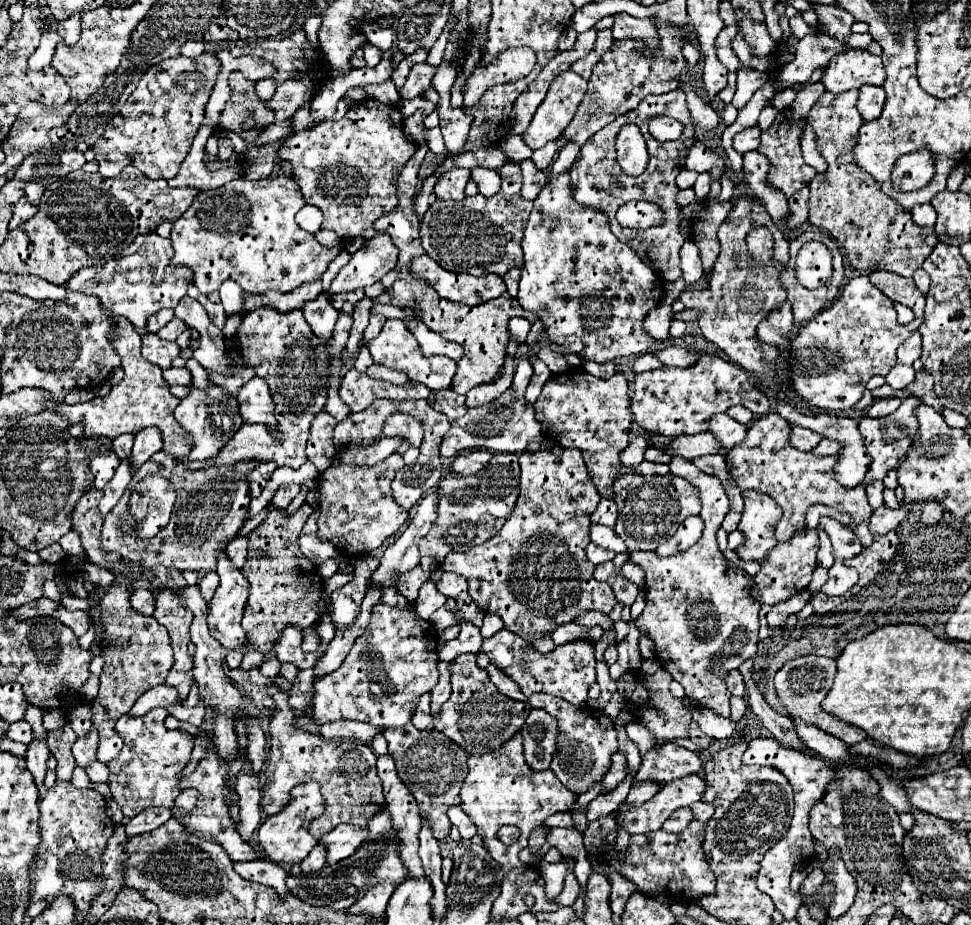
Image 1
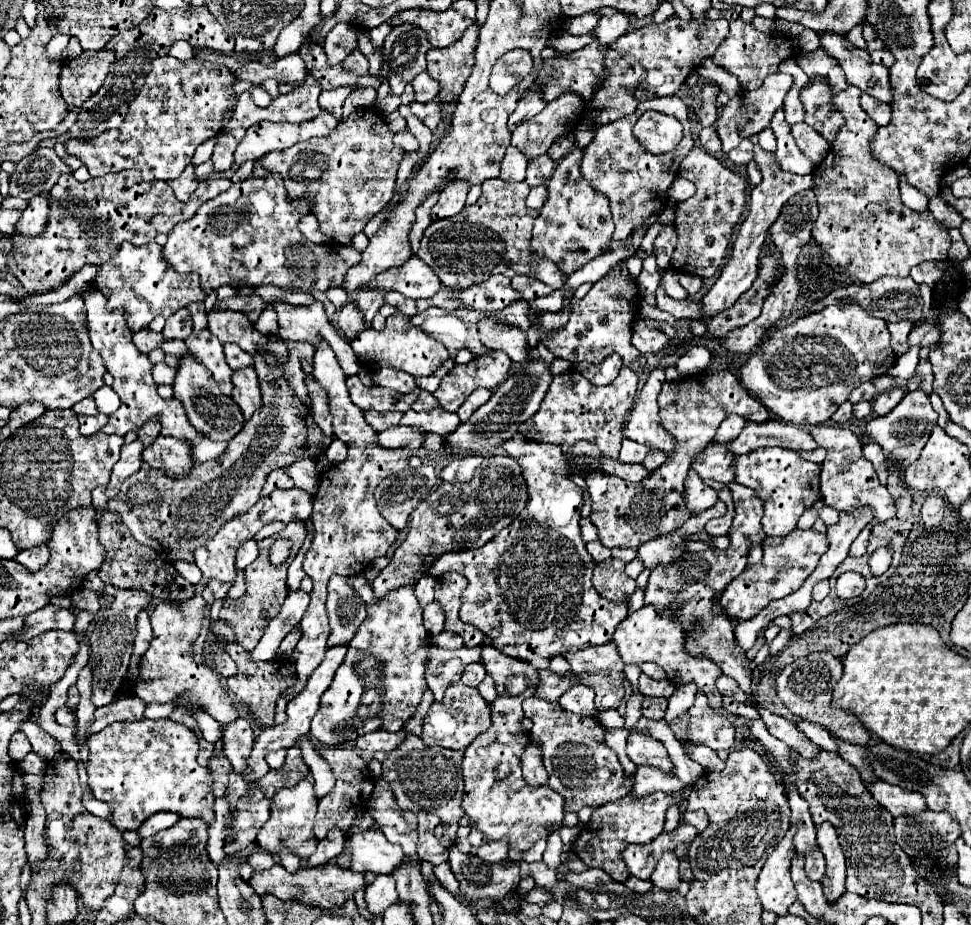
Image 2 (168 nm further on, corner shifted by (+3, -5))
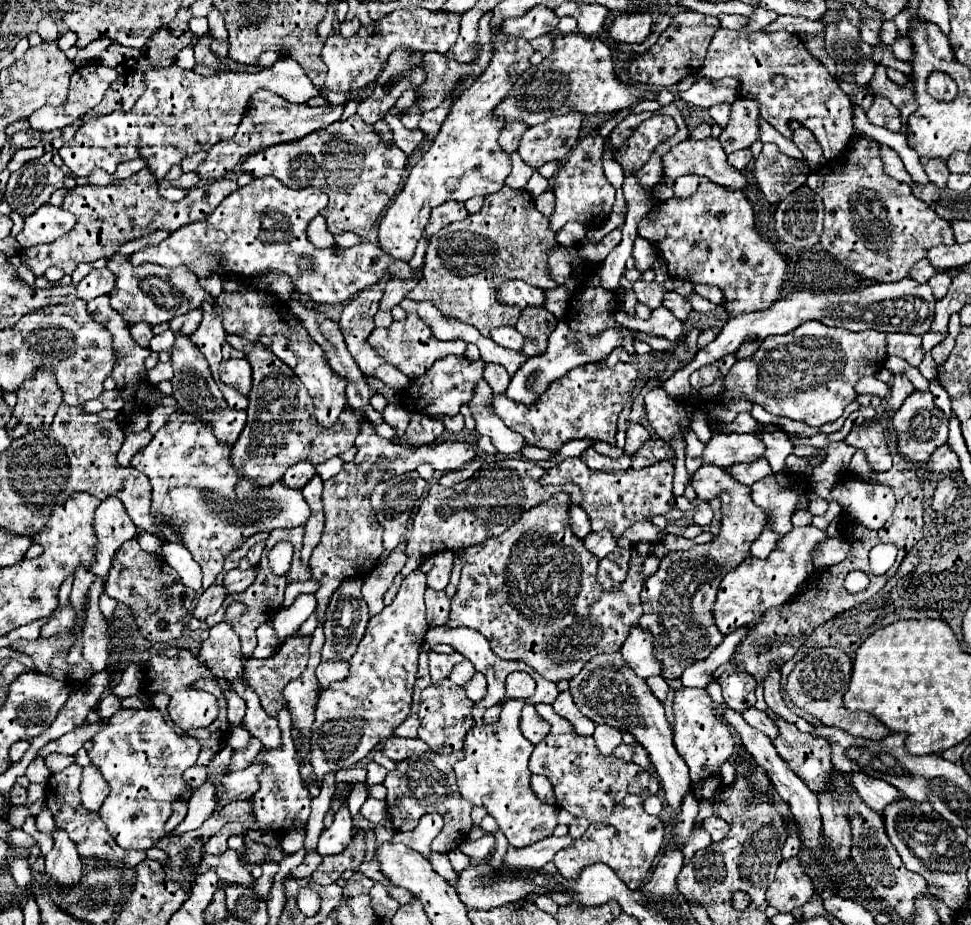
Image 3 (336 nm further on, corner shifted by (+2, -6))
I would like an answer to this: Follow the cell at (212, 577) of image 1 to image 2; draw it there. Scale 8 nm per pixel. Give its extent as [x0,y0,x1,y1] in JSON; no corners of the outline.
[206,579,232,599]

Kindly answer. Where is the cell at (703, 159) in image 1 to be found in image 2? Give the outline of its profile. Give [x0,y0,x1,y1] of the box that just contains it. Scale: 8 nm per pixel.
[672,147,746,277]

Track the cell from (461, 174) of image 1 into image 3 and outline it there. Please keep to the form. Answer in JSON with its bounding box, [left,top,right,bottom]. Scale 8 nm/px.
[425,200,467,236]

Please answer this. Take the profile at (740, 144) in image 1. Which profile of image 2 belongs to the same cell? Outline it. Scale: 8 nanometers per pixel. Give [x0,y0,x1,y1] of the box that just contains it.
[728,139,752,165]

